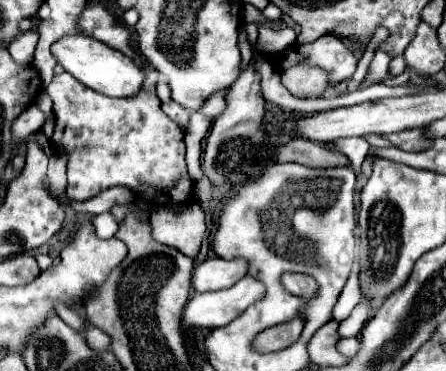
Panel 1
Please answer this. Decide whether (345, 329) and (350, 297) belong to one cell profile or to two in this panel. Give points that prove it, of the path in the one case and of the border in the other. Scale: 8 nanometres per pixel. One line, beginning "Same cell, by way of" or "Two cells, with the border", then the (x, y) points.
Two cells, with the border (339, 324), (342, 321), (345, 321), (352, 314), (352, 311), (361, 303), (361, 300)

